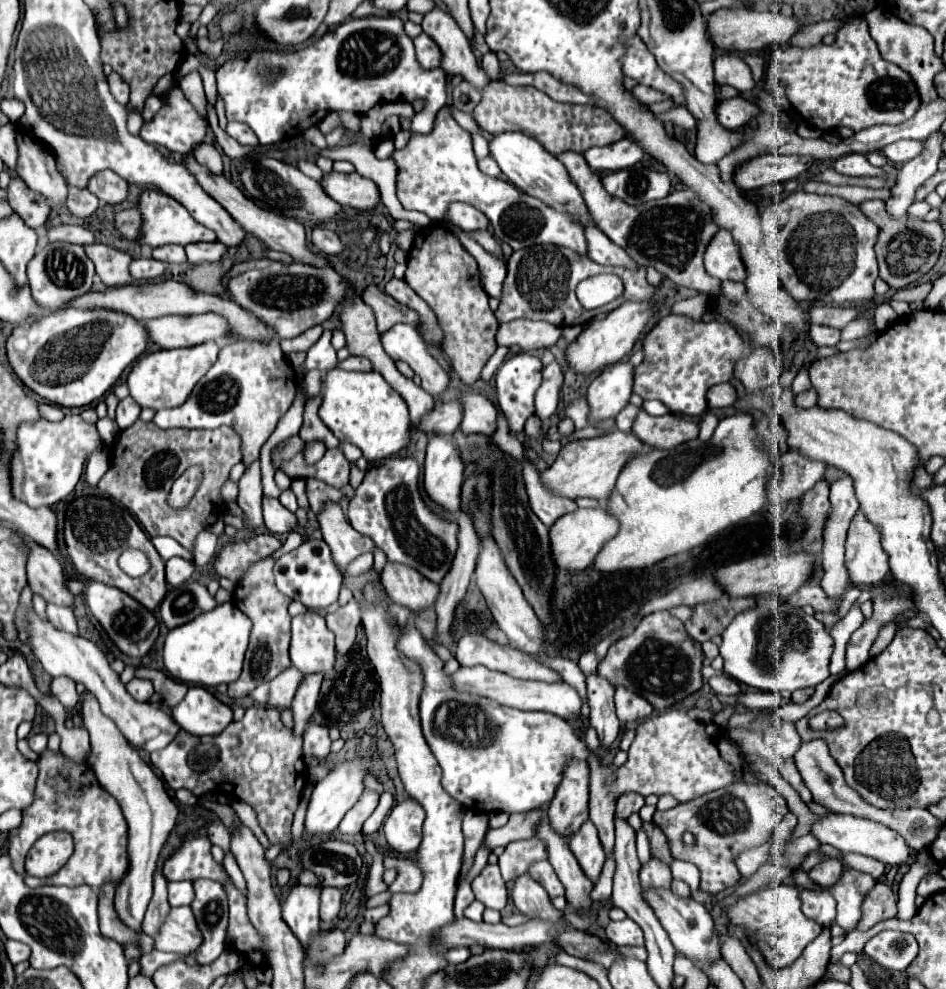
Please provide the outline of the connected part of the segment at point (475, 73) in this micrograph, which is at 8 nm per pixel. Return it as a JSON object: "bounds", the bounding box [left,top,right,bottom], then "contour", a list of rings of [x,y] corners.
{"bounds":[421,8,491,92],"contour":[[[441,8],[431,10],[429,14],[425,14],[421,26],[423,26],[423,32],[429,34],[439,44],[443,52],[441,68],[447,74],[463,76],[463,80],[473,84],[479,92],[491,82],[489,74],[485,74],[485,70],[477,64],[465,34],[451,18],[451,14],[443,12]]]}

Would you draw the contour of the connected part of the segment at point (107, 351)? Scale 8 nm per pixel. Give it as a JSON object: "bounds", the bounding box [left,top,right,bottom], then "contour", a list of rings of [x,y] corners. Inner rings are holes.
{"bounds":[5,310,149,408],"contour":[[[61,310],[55,314],[47,314],[35,322],[23,322],[13,328],[7,338],[5,350],[11,370],[19,376],[19,380],[39,394],[43,400],[57,404],[61,408],[79,408],[99,400],[123,374],[127,366],[131,366],[141,352],[147,348],[149,338],[141,322],[127,314],[111,312],[111,310]]]}

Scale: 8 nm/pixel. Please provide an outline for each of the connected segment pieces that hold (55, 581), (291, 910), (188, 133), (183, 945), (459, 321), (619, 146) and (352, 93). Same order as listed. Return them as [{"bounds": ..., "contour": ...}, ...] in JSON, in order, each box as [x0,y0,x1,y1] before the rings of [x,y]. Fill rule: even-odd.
[{"bounds":[25,540,73,608],"contour":[[[25,540],[29,546],[29,562],[27,562],[27,576],[29,588],[33,594],[39,594],[45,602],[53,602],[59,606],[73,608],[73,594],[67,588],[67,578],[63,574],[63,566],[59,560],[49,554],[47,548],[37,546],[31,540]]]},{"bounds":[283,884,319,946],"contour":[[[295,884],[283,902],[283,920],[303,946],[311,942],[311,936],[319,928],[319,896],[319,886]]]},{"bounds":[141,88,207,154],"contour":[[[177,88],[169,94],[163,108],[157,112],[153,122],[143,124],[141,138],[145,142],[155,142],[171,152],[187,154],[193,144],[203,142],[207,132],[205,120],[197,114],[191,102]]]},{"bounds":[155,906,201,956],"contour":[[[189,906],[171,908],[159,936],[155,938],[155,948],[187,956],[191,950],[197,950],[197,946],[201,946],[201,930],[197,930],[193,910]]]},{"bounds":[404,224,499,386],"contour":[[[429,224],[415,234],[413,248],[407,256],[404,279],[435,312],[443,330],[441,350],[449,358],[457,376],[465,386],[475,384],[479,380],[481,368],[497,348],[495,334],[499,328],[499,322],[487,302],[489,296],[479,282],[479,268],[475,258],[463,248],[451,230],[443,228],[443,224]]]},{"bounds":[583,138,645,172],"contour":[[[621,138],[605,148],[589,148],[583,156],[589,162],[591,170],[615,172],[615,170],[623,170],[637,164],[643,158],[643,154],[645,152],[631,138]]]},{"bounds":[215,16,445,144],"contour":[[[367,16],[359,20],[347,20],[339,24],[335,30],[327,32],[313,46],[299,52],[283,52],[283,50],[265,50],[255,48],[247,58],[231,58],[223,66],[215,70],[217,90],[225,104],[227,120],[247,124],[259,138],[261,144],[273,144],[283,138],[291,138],[303,134],[309,126],[319,124],[327,112],[333,110],[349,110],[363,114],[375,104],[383,102],[413,102],[423,100],[425,106],[417,113],[411,122],[411,132],[427,134],[433,129],[435,114],[445,106],[445,72],[441,68],[425,70],[413,50],[413,40],[403,30],[403,20],[397,16],[381,18]],[[267,68],[283,68],[283,74],[269,86],[263,78]]]}]

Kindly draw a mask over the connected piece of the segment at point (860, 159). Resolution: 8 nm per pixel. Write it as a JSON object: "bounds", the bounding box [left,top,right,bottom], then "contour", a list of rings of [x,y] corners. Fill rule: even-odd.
{"bounds":[835,154,885,176],"contour":[[[845,154],[835,160],[835,170],[849,176],[885,176],[881,168],[875,168],[867,162],[865,154]]]}

